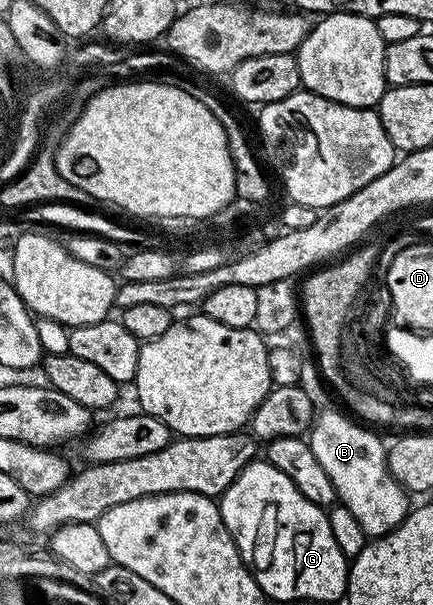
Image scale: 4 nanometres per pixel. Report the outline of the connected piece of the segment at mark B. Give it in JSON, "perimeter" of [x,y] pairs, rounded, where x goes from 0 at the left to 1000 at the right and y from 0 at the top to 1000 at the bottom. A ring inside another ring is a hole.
{"perimeter":[[[751,676],[744,683],[739,678],[725,688],[723,701],[714,704],[709,727],[727,759],[737,759],[746,779],[755,779],[764,805],[774,805],[778,828],[797,835],[811,851],[820,851],[845,889],[868,891],[912,878],[912,871],[931,864],[949,840],[949,821],[898,782],[891,731],[880,731],[852,711],[859,707],[808,693],[781,676]]]}

